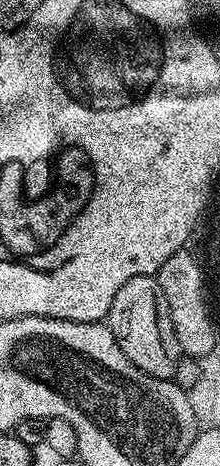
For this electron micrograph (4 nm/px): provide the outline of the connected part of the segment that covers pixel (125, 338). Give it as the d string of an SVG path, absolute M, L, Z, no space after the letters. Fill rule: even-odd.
M155 275L136 276L116 292L112 299L112 308L106 313L105 323L112 336L116 336L116 344L120 344L120 352L136 364L143 372L153 378L169 378L174 375L176 364L182 357L179 341L176 340L175 328L167 301Z

